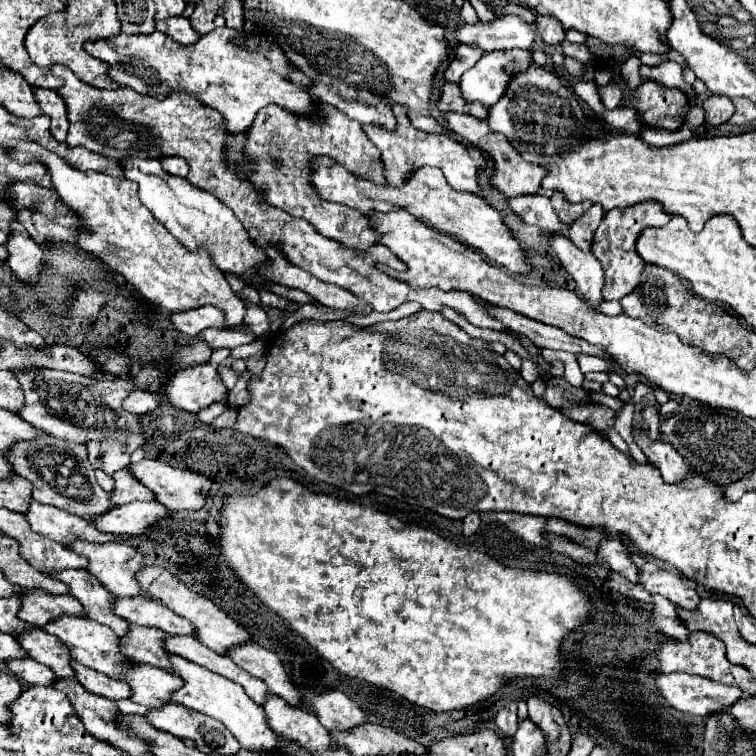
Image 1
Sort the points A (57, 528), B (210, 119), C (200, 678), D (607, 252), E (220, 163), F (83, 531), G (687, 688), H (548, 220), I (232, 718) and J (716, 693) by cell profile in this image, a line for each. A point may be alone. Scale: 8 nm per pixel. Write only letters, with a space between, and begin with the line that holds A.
A F
B E
C I
D
G J
H

